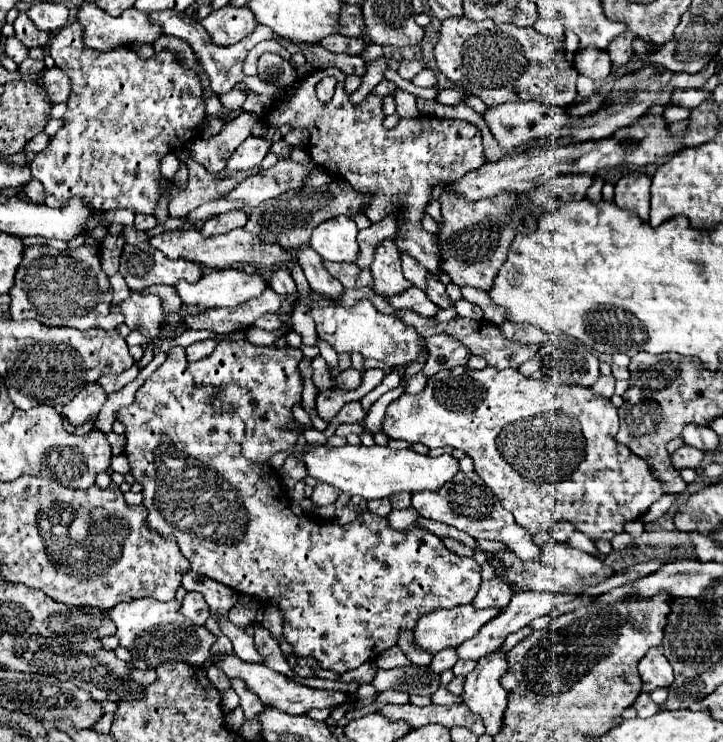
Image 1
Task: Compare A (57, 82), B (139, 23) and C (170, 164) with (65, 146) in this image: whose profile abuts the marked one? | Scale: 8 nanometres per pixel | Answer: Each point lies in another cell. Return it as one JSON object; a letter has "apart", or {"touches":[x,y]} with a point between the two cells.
{"A":{"touches":[68,80]},"B":{"touches":[94,47]},"C":{"touches":[160,161]}}

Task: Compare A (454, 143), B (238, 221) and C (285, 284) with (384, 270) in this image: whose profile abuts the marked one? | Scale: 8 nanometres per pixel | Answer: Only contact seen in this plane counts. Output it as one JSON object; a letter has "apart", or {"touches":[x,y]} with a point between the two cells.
{"A":{"touches":[396,246]},"B":"apart","C":"apart"}

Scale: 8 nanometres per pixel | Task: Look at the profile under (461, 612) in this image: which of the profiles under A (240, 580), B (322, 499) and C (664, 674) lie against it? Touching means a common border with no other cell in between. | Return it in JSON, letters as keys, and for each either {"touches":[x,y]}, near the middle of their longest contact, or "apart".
{"A":{"touches":[438,609]},"B":"apart","C":"apart"}

